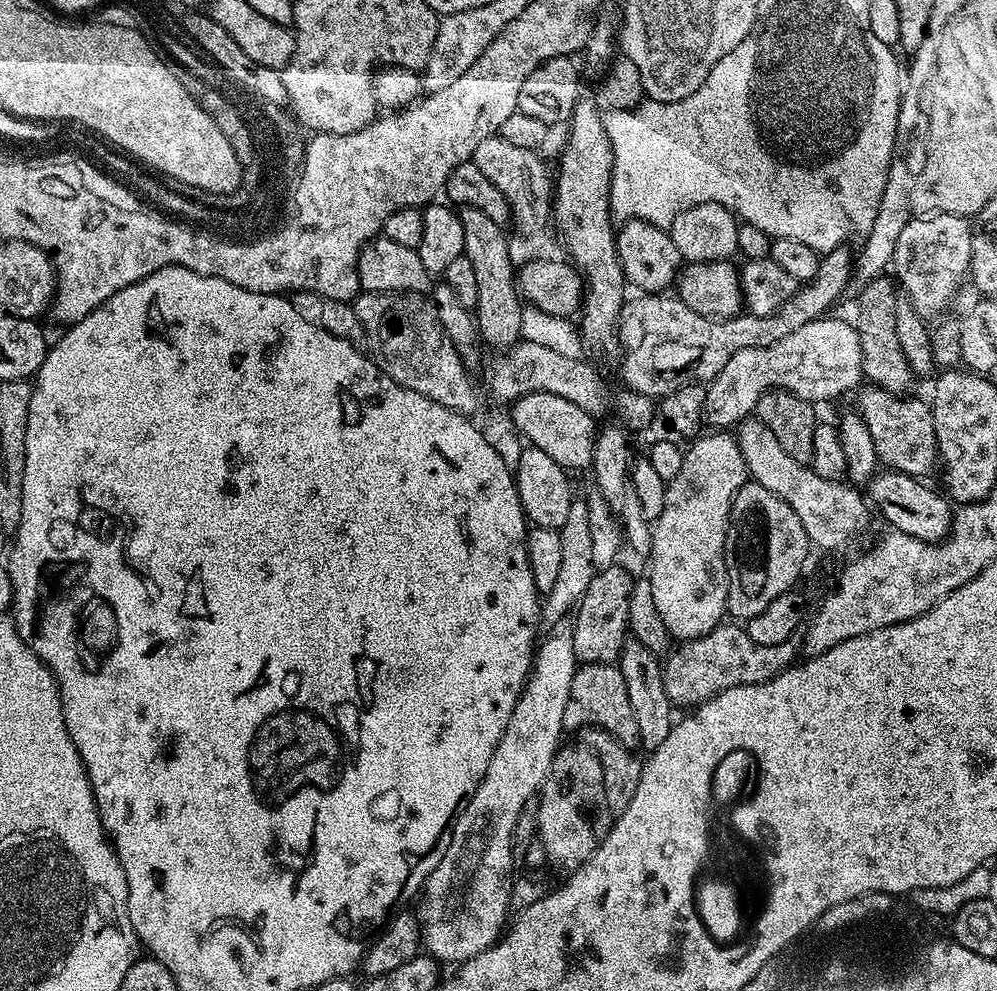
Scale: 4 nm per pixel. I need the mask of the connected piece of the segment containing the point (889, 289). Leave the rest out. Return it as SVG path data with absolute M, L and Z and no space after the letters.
M885 274L859 289L860 298L856 308L854 325L861 344L862 370L867 381L875 387L886 389L896 395L907 393L914 381L914 373L901 352L897 334L898 284L891 275Z

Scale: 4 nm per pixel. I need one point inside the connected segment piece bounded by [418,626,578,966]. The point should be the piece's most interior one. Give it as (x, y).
(464, 902)

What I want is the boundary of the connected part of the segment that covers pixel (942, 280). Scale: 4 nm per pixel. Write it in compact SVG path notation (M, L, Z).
M958 214L913 218L903 227L898 244L894 247L890 268L903 295L920 316L939 317L939 312L955 298L960 283L966 280L970 272L973 231L969 217Z

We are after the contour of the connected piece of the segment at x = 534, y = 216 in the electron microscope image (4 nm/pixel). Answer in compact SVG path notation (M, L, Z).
M497 134L485 138L471 158L478 170L502 190L502 198L508 203L511 227L516 227L524 236L542 231L554 216L554 182L550 172L548 176L547 166L540 161L540 155L539 151L522 150L522 146L514 146Z

